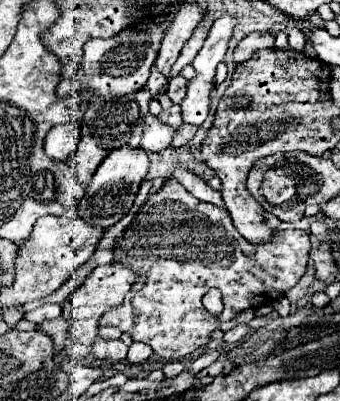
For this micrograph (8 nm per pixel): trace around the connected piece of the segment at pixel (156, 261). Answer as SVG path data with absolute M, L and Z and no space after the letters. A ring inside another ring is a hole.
M169 178L155 194L151 194L139 212L133 216L133 222L125 228L123 236L113 248L113 262L125 264L131 270L137 270L139 282L131 286L123 304L105 312L99 320L101 326L115 326L121 332L127 332L133 340L149 344L157 356L165 360L183 360L195 350L211 342L211 332L219 328L221 322L235 318L245 308L257 308L261 304L271 304L281 298L289 288L297 284L303 276L309 260L309 236L299 230L277 230L271 240L253 244L237 234L229 212L223 206L207 204L193 198L175 178ZM209 288L219 288L223 294L223 312L219 316L209 314L201 298Z

